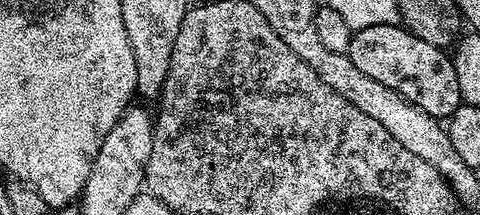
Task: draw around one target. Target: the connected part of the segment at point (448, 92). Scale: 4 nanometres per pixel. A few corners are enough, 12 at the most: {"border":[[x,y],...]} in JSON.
{"border":[[398,23],[356,29],[367,78],[427,114],[463,103],[452,55]]}

